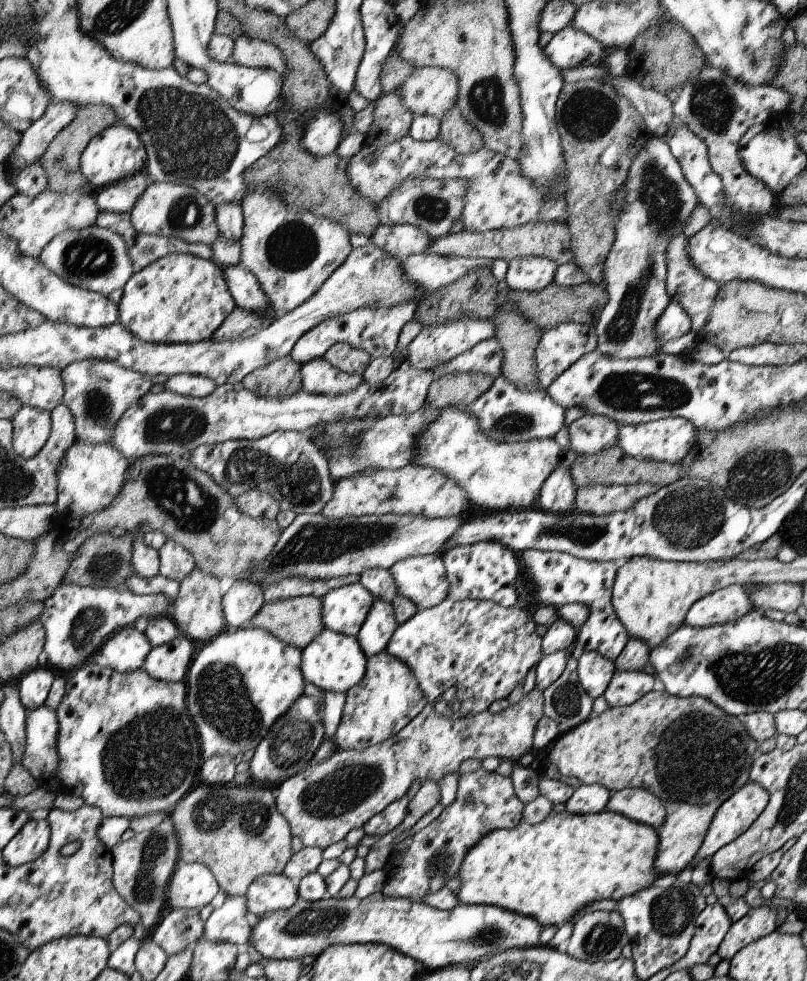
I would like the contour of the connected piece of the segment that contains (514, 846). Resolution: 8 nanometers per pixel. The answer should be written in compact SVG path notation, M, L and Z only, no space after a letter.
M608 810L583 815L564 811L548 816L540 824L520 821L511 829L490 832L466 852L457 876L460 888L455 894L461 904L499 906L522 916L531 916L540 926L561 927L590 903L600 900L620 902L625 896L650 888L660 878L654 868L658 841L658 830L652 826Z

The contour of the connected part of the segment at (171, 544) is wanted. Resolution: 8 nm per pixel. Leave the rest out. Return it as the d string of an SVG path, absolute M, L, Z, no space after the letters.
M173 540L166 541L159 550L159 556L162 562L160 574L170 580L181 582L196 568L191 551Z

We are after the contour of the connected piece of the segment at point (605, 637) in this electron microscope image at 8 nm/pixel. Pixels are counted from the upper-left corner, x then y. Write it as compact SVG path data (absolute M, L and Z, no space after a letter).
M524 550L518 554L522 575L526 576L532 594L533 611L540 606L561 607L565 604L584 604L588 606L588 620L577 634L572 648L580 652L598 650L608 660L616 660L624 650L629 636L626 628L614 612L612 604L613 586L619 563L598 562L576 558L558 551Z

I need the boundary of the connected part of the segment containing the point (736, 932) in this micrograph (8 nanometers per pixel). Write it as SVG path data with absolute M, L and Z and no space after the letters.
M758 906L749 909L744 918L730 925L728 934L724 936L717 950L720 958L731 961L736 952L740 952L752 941L756 942L759 938L768 936L768 933L776 931L776 916L776 907Z

